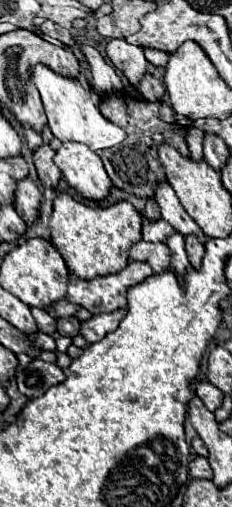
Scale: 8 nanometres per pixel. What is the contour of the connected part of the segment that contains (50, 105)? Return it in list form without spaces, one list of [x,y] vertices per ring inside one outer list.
[[[37,64],[33,68],[33,82],[35,82],[35,86],[41,94],[45,114],[47,114],[47,120],[49,120],[49,128],[51,128],[53,136],[59,138],[61,142],[75,140],[75,142],[87,144],[91,150],[101,150],[101,148],[113,148],[127,138],[123,128],[115,126],[113,122],[109,122],[107,118],[101,116],[97,106],[91,102],[89,92],[77,80],[59,76],[51,68],[47,68],[43,64]]]

